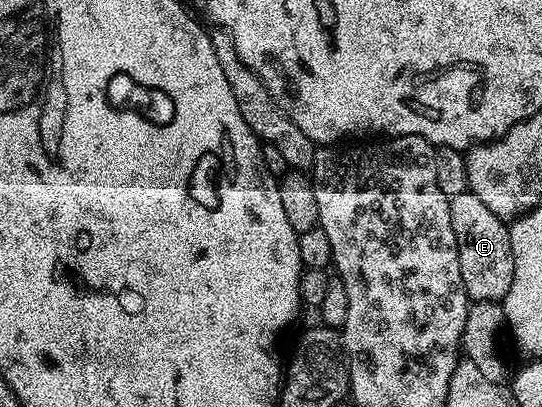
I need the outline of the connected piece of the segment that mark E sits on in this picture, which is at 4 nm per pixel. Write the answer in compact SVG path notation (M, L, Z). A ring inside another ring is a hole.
M469 192L450 199L450 215L452 216L452 232L456 232L456 248L460 260L460 276L466 289L466 297L470 302L501 302L506 297L508 288L514 283L514 257L510 243L510 228L503 219L496 216L480 200L480 196Z

